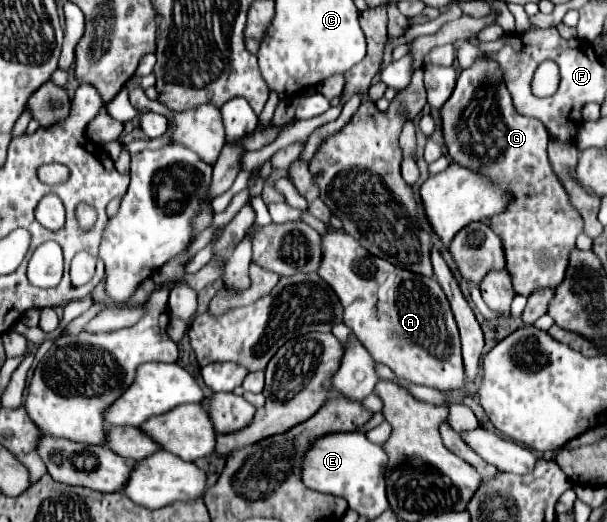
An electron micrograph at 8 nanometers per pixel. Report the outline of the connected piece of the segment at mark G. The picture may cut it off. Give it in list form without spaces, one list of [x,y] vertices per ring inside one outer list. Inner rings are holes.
[[[478,55],[476,61],[464,69],[456,81],[456,89],[452,97],[446,101],[446,105],[440,109],[442,117],[442,129],[446,139],[448,155],[470,169],[480,171],[482,175],[490,177],[498,185],[510,189],[516,197],[514,203],[510,203],[510,209],[502,215],[496,215],[490,219],[492,231],[502,239],[504,253],[506,253],[506,267],[512,277],[514,291],[518,295],[530,297],[532,293],[540,289],[556,291],[558,285],[562,285],[562,277],[566,277],[566,265],[570,261],[570,253],[576,249],[576,237],[582,233],[584,221],[578,209],[572,205],[568,191],[560,183],[560,179],[554,175],[548,157],[546,157],[546,143],[550,139],[546,127],[536,117],[520,115],[514,109],[514,103],[510,99],[510,93],[504,85],[502,69],[494,61],[490,61],[486,55]],[[482,85],[490,99],[482,97]]]

